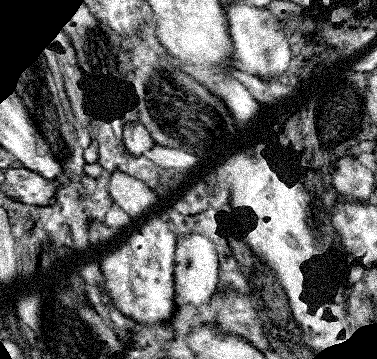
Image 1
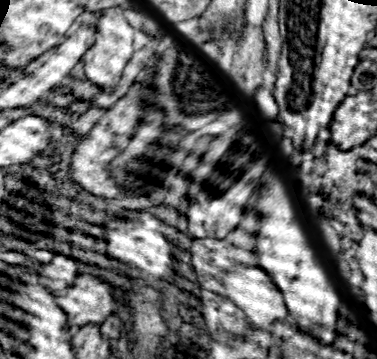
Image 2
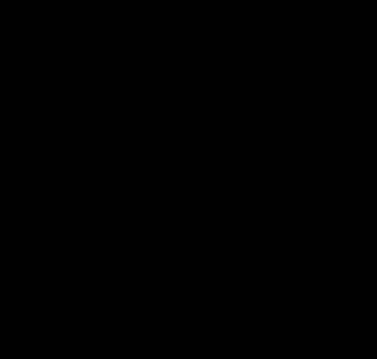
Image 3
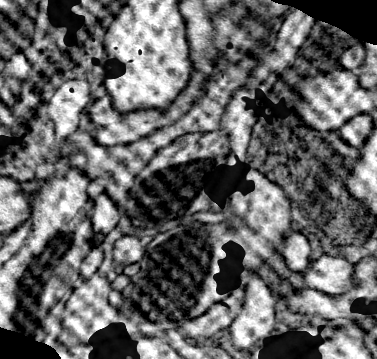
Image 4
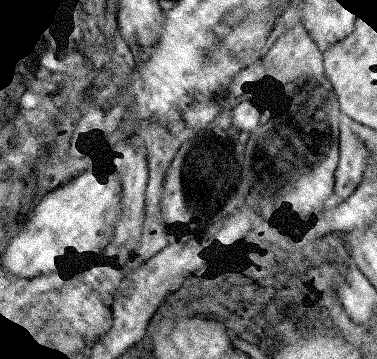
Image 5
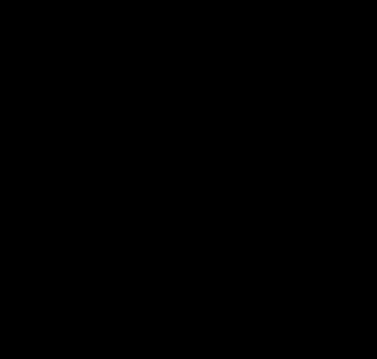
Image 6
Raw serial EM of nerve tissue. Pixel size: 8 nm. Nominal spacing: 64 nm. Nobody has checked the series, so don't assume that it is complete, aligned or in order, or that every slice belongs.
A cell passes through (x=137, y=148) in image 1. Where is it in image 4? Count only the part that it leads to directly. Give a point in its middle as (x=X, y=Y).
(x=129, y=248)

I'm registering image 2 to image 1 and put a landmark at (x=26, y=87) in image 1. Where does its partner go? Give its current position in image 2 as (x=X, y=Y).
(x=309, y=27)

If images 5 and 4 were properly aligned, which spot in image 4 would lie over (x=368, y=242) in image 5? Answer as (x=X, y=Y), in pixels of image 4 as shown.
(x=286, y=301)

